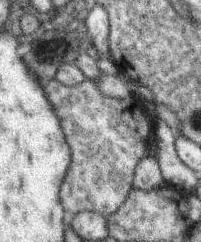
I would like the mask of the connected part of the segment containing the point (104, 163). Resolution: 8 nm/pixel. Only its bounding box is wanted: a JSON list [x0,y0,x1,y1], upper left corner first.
[43,79,154,217]

